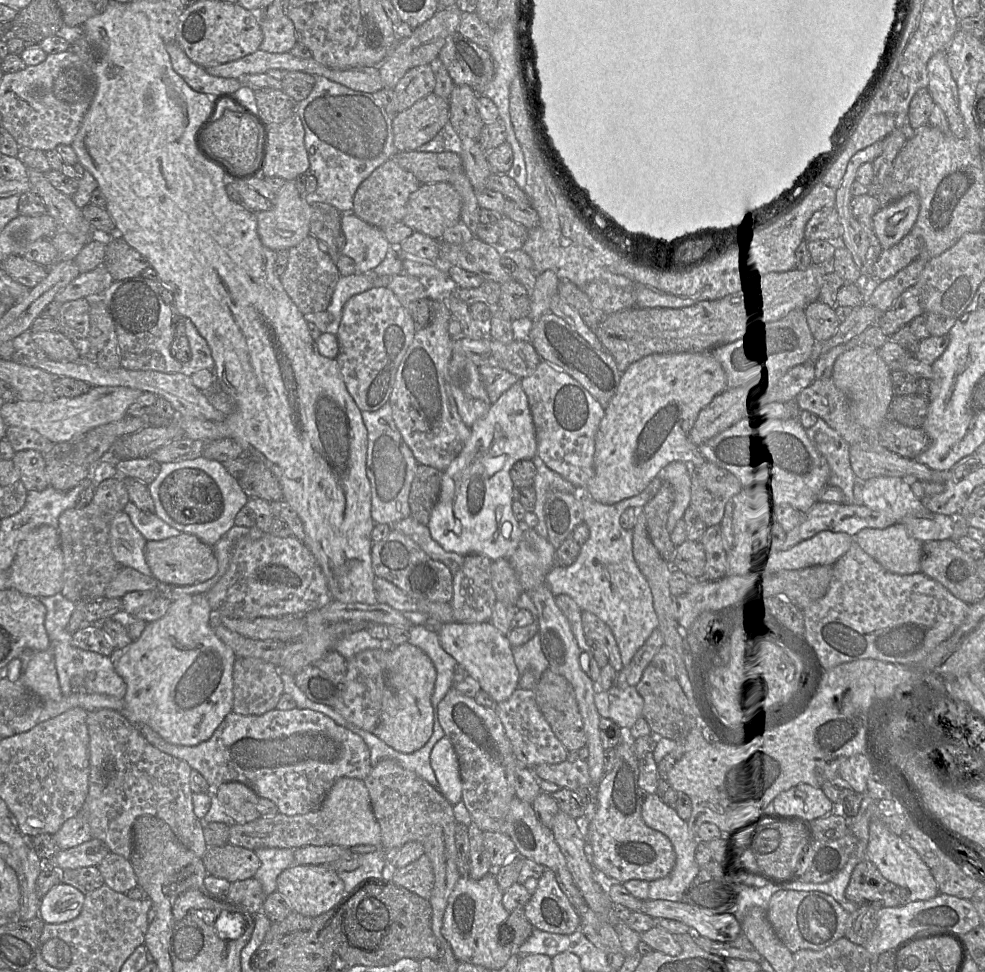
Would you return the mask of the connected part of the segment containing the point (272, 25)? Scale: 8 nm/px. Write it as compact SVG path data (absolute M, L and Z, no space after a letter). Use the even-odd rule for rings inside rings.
M286 14L260 20L263 41L259 49L270 53L289 52L297 42L293 22Z

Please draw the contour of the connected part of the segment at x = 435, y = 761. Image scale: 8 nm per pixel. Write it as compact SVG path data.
M444 736L432 748L430 763L438 781L438 790L455 805L462 800L459 761L449 738Z

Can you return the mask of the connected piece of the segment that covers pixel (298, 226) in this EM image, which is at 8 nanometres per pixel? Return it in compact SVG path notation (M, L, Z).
M295 180L285 181L276 193L271 209L255 213L260 240L273 251L288 250L310 235L311 204L298 192Z

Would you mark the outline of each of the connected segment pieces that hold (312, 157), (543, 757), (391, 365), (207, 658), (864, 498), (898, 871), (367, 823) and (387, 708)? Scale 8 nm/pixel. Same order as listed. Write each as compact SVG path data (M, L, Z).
M316 76L310 94L296 104L296 113L305 132L309 172L317 179L312 201L322 201L341 213L351 213L359 185L397 151L393 118L373 93L352 90L323 76Z
M517 688L507 700L497 703L494 710L504 726L519 764L532 769L540 764L559 764L567 760L568 750L555 736L540 711L534 690Z
M373 287L352 296L345 303L336 334L339 345L336 361L347 391L361 411L377 411L388 402L397 370L417 329L410 313L387 287Z
M205 593L190 594L172 600L166 614L147 623L141 636L115 657L115 671L126 683L122 711L134 725L145 724L169 743L196 746L208 740L232 712L233 667L236 655L215 634L214 613Z
M879 476L861 483L859 483L857 479L857 483L854 486L854 496L855 499L861 499L862 503L868 508L881 512L888 518L892 519L895 524L904 525L912 537L923 543L950 539L953 535L954 516L930 512L925 506L923 506L921 500L912 492L911 486L905 483L901 477Z
M872 819L869 824L866 859L876 866L885 879L905 890L909 901L929 900L940 893L930 868L918 853L900 836L894 834L881 819Z
M339 778L320 808L323 814L323 833L329 845L351 848L358 845L381 847L381 828L372 811L368 789L363 780L357 778Z
M410 643L394 646L387 655L382 706L373 734L401 753L409 754L423 747L433 732L435 681L435 666L424 651Z

